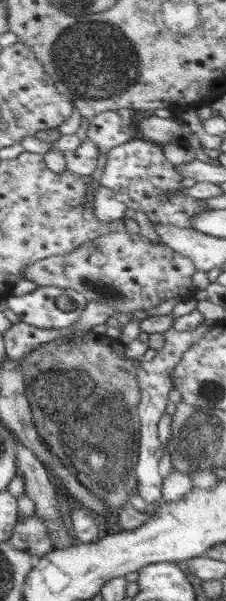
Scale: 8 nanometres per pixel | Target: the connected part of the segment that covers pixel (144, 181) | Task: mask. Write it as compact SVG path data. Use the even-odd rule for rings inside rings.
M134 138L107 153L100 187L93 194L92 211L100 223L121 220L125 209L131 208L146 213L152 224L192 230L191 218L200 212L207 212L208 208L203 200L180 195L167 198L163 195L169 189L182 189L184 186L181 184L182 178L175 172L175 166L166 160L162 150L162 147Z

